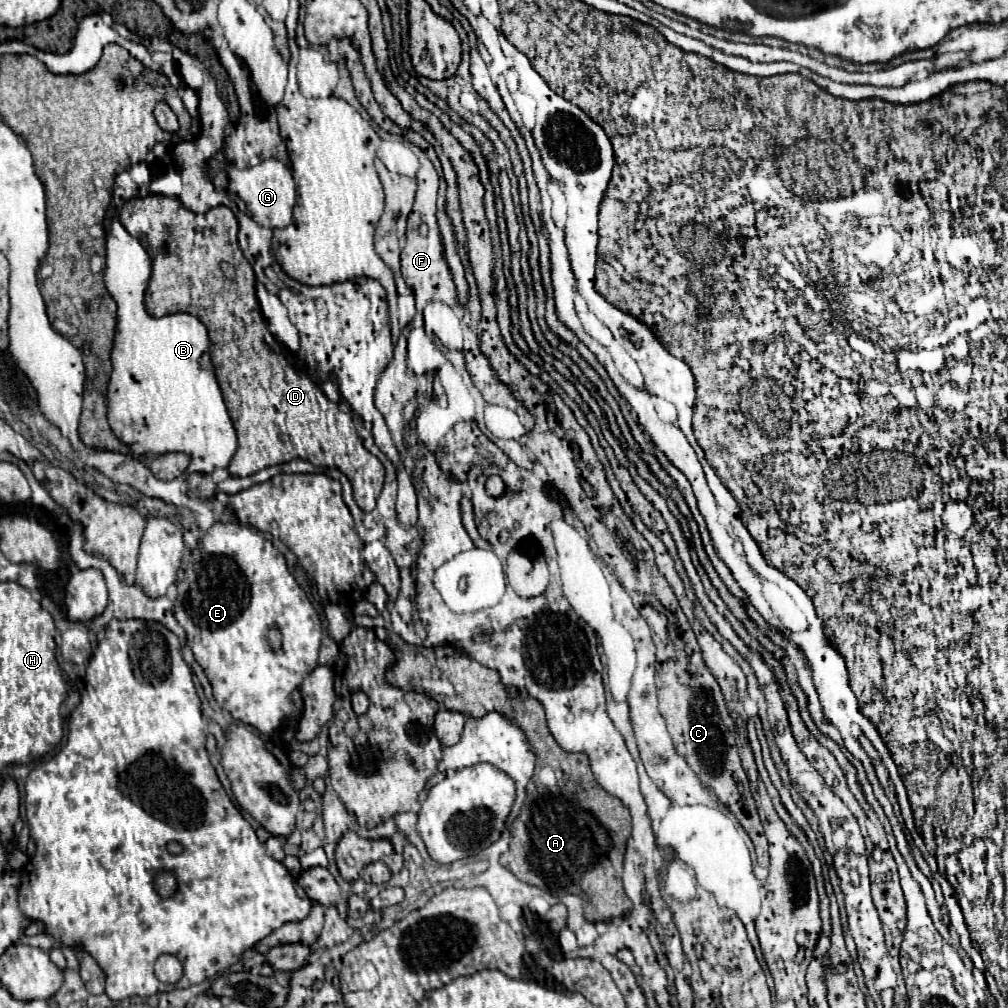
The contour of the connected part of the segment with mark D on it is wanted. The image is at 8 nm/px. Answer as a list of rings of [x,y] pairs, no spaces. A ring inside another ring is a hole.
[[[149,195],[145,199],[131,199],[123,205],[121,213],[119,213],[119,219],[123,223],[123,227],[127,227],[127,231],[131,235],[135,235],[141,243],[143,243],[143,249],[147,249],[151,261],[153,261],[153,275],[151,275],[151,281],[149,281],[149,287],[145,291],[145,307],[149,309],[147,313],[151,317],[163,317],[163,315],[171,315],[171,313],[191,313],[195,317],[199,317],[199,321],[207,327],[209,331],[209,339],[211,339],[211,361],[213,361],[213,367],[215,367],[215,375],[217,375],[217,383],[221,387],[221,393],[223,393],[223,399],[225,399],[225,405],[229,409],[229,417],[233,421],[233,427],[235,427],[235,433],[237,433],[237,451],[229,463],[229,471],[233,477],[247,477],[247,475],[253,475],[255,471],[263,469],[263,467],[269,467],[273,465],[279,465],[284,462],[288,462],[292,459],[307,459],[315,466],[322,468],[334,468],[337,467],[341,473],[347,475],[347,479],[351,481],[351,487],[353,487],[353,497],[355,497],[355,503],[359,505],[359,508],[363,512],[371,512],[371,509],[375,507],[375,501],[381,493],[381,487],[383,487],[383,477],[385,477],[385,469],[381,465],[381,461],[377,457],[373,457],[361,443],[361,439],[357,437],[357,431],[353,429],[353,421],[351,421],[351,415],[349,413],[343,413],[339,408],[338,403],[327,401],[326,395],[323,393],[321,387],[315,385],[307,375],[299,375],[297,369],[293,367],[291,359],[289,359],[289,351],[285,347],[281,347],[267,331],[267,325],[263,321],[263,315],[261,315],[261,309],[259,309],[259,303],[257,303],[257,297],[253,299],[241,299],[241,295],[247,295],[247,293],[241,293],[237,289],[237,285],[229,279],[235,279],[235,273],[239,271],[239,261],[241,261],[242,251],[239,248],[237,234],[238,234],[238,221],[233,212],[224,205],[219,205],[215,209],[210,209],[209,213],[205,215],[195,215],[193,211],[185,209],[179,199],[173,199],[173,197],[165,197],[165,195]]]

